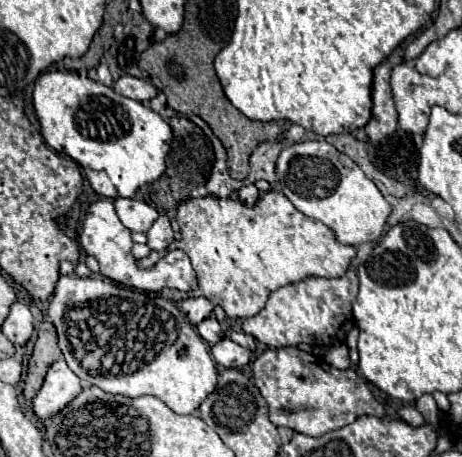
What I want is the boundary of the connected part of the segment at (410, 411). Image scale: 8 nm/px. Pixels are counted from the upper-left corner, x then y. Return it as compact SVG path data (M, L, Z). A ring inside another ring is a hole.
M410 404L400 410L400 416L402 416L408 424L412 424L412 426L422 426L422 424L424 424L424 416L422 416L414 406L410 406Z

